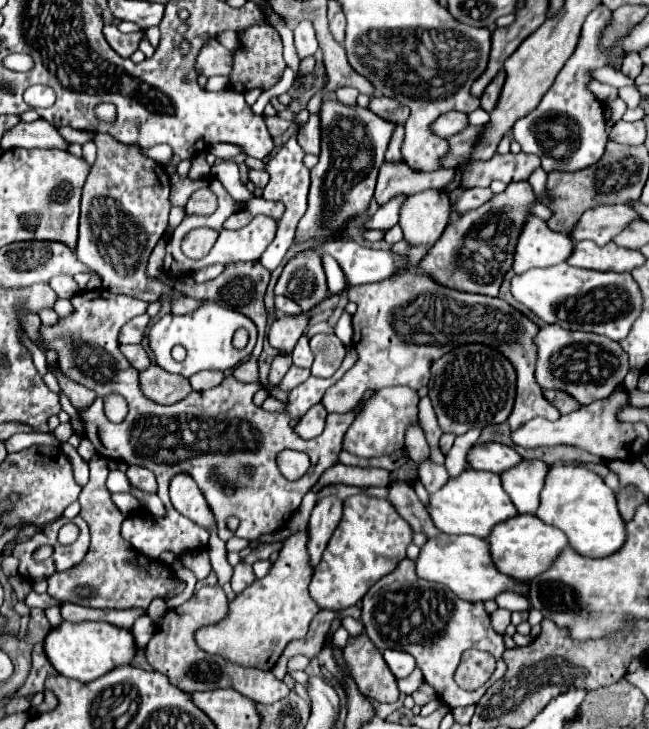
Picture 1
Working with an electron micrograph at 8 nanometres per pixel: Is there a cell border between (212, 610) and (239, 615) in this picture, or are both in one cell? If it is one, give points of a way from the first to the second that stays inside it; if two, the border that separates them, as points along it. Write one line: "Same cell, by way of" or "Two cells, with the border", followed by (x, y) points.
Two cells, with the border (229, 603), (229, 613), (223, 621), (220, 621), (217, 625), (202, 627), (195, 634), (197, 644), (203, 649)

